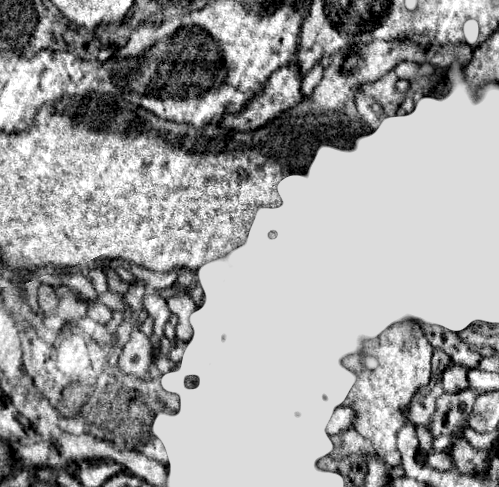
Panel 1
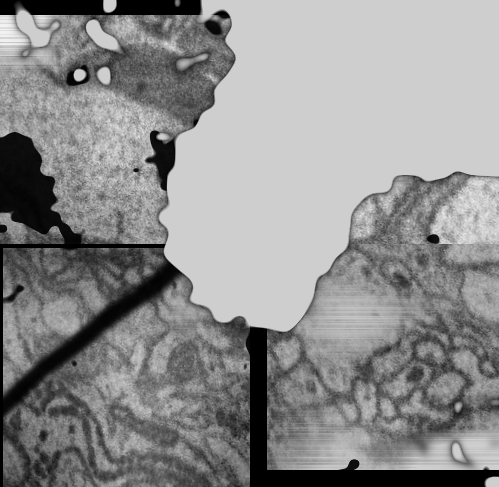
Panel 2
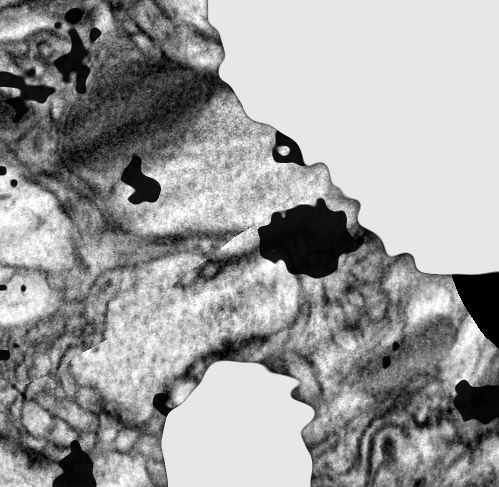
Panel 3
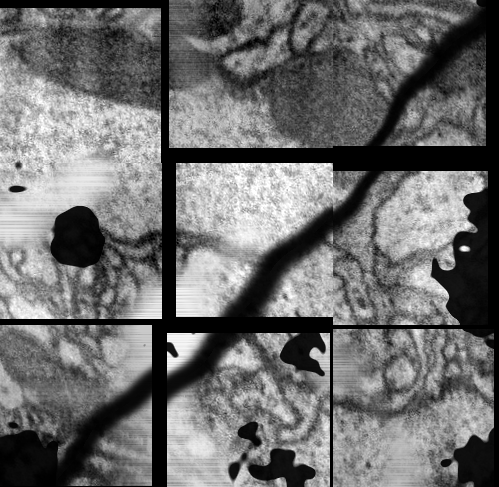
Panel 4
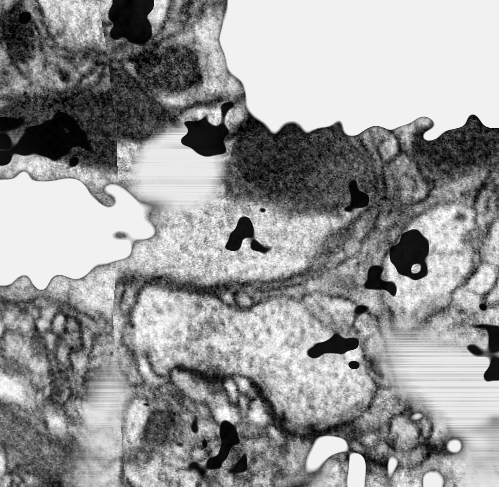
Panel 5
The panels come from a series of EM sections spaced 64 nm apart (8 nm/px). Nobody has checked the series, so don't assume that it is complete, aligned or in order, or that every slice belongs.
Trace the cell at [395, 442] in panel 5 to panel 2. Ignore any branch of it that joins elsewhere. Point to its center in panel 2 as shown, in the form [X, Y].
[446, 390]

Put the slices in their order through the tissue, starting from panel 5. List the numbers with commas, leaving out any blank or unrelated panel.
5, 4, 3, 2, 1

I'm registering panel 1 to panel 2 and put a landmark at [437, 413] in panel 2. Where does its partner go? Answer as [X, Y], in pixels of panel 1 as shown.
[478, 442]

